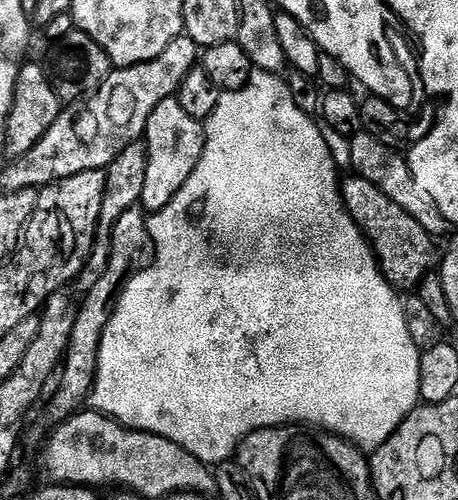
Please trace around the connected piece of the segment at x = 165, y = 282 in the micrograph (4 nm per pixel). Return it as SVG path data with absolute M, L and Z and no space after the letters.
M253 69L251 76L248 77L248 83L243 88L221 93L218 108L214 108L214 112L206 120L206 125L204 126L204 151L190 176L190 180L186 180L186 184L182 184L182 188L174 196L174 200L170 200L170 204L166 204L166 208L155 211L148 218L148 237L151 245L153 247L156 245L156 255L152 258L152 266L146 267L144 271L141 269L139 272L133 273L125 281L117 297L116 306L112 309L110 320L104 329L102 344L98 352L96 385L92 387L92 397L90 399L91 405L99 410L101 414L106 414L109 418L115 418L123 426L129 426L132 430L145 430L151 434L162 436L166 440L174 440L174 444L186 448L186 452L194 455L199 462L219 464L229 461L239 451L244 437L254 433L255 430L265 430L271 426L291 426L293 424L307 424L309 427L319 428L329 434L338 434L341 438L348 439L353 446L358 446L365 452L371 452L377 450L382 444L386 444L386 440L390 440L390 436L402 424L402 420L406 420L409 412L421 405L421 347L416 346L414 340L410 340L410 332L406 329L404 303L401 295L396 295L399 294L397 287L390 285L384 279L384 274L376 262L376 254L372 250L371 244L366 241L364 234L358 228L358 224L354 224L350 212L344 206L342 178L341 175L336 175L336 158L332 155L332 150L328 147L328 142L324 139L323 133L325 134L325 131L322 129L321 123L313 115L302 112L302 108L298 108L298 104L294 104L294 96L290 96L287 81L280 74L267 74L264 70Z

